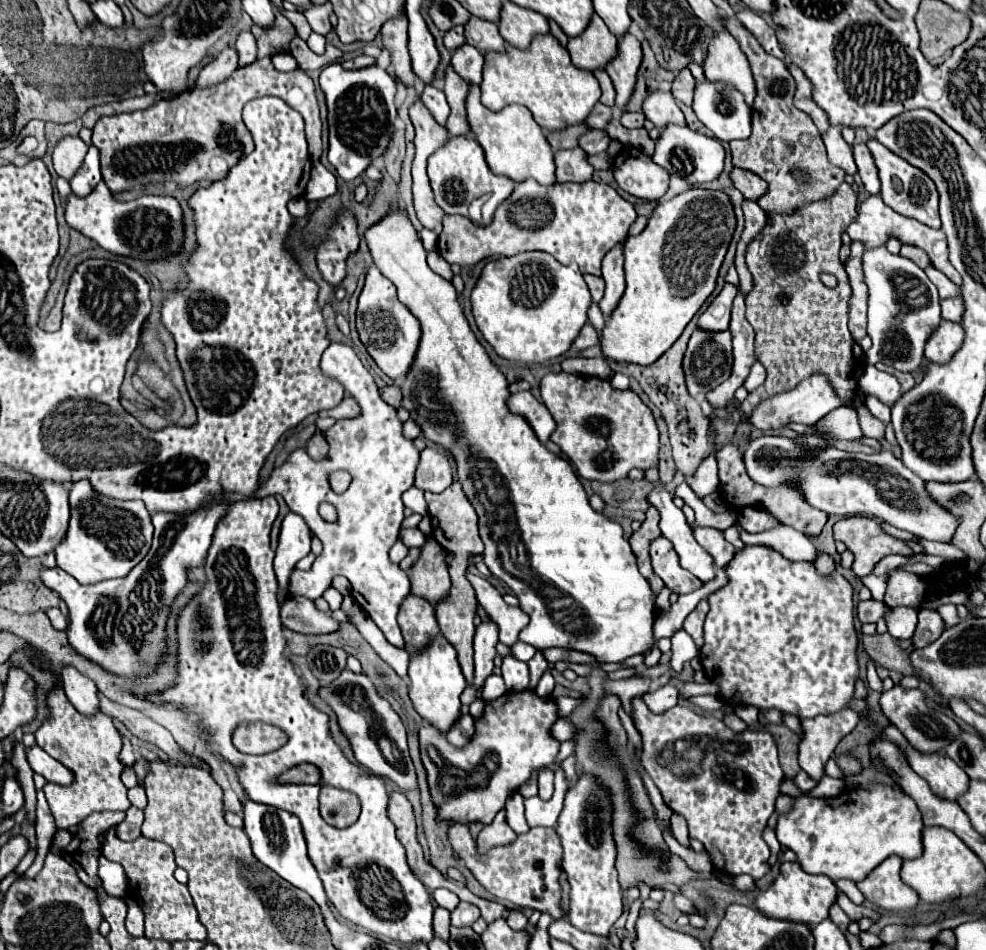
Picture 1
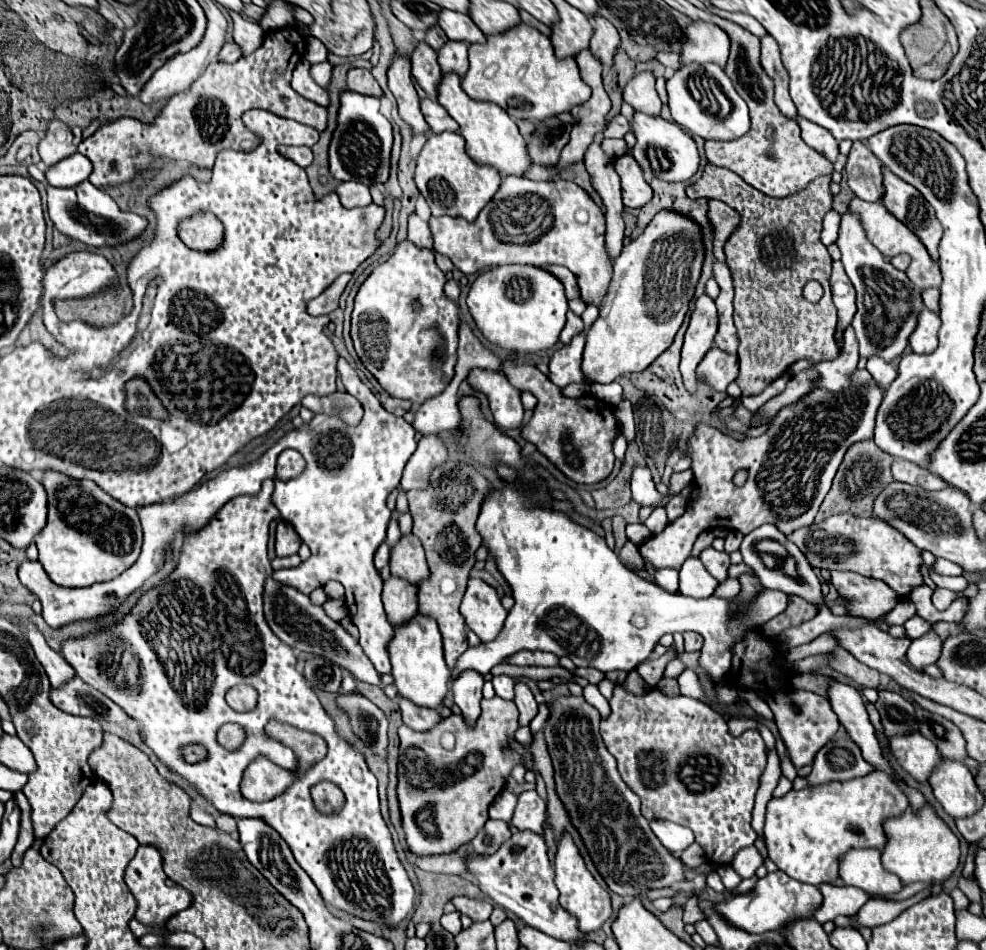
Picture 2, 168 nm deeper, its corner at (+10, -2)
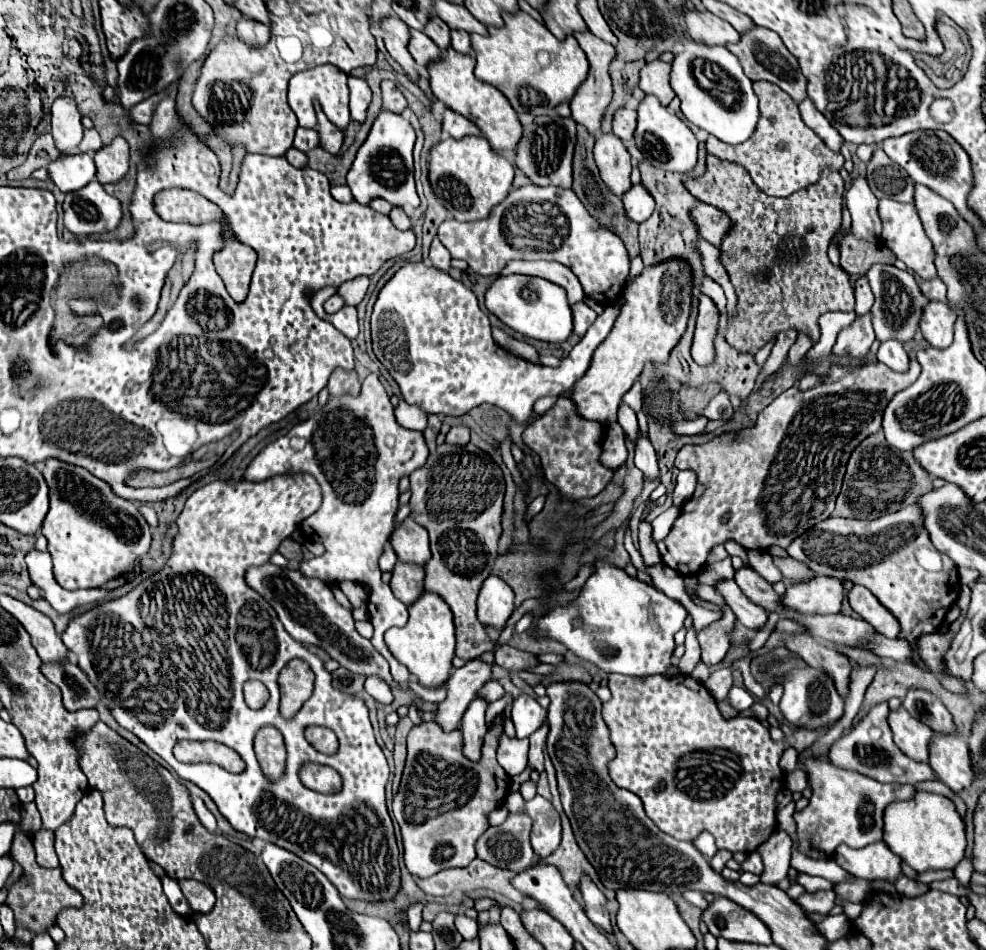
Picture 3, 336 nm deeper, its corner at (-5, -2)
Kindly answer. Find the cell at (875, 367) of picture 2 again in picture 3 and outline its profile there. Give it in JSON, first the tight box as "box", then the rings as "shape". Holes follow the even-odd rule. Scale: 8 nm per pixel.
{"box":[876,339,910,371],"shape":[[[888,339],[888,341],[880,343],[880,349],[878,349],[876,357],[878,357],[880,363],[888,365],[894,371],[906,371],[908,361],[910,361],[906,349],[896,339]]]}

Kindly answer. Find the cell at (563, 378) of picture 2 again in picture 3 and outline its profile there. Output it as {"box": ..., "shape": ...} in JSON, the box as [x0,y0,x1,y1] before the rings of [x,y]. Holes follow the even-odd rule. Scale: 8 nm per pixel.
{"box":[372,263,614,423],"shape":[[[406,263],[396,271],[396,275],[382,287],[374,311],[372,311],[372,345],[378,361],[388,369],[388,373],[398,383],[402,397],[406,403],[420,405],[426,413],[434,415],[452,415],[460,417],[466,415],[470,409],[490,403],[496,405],[512,415],[514,421],[524,423],[530,419],[532,405],[538,397],[544,395],[562,395],[564,391],[572,388],[572,385],[586,373],[592,353],[596,347],[606,339],[614,325],[614,309],[612,305],[606,305],[604,313],[596,319],[596,323],[588,329],[588,333],[582,337],[582,341],[572,349],[568,357],[562,359],[558,367],[544,367],[536,363],[528,363],[514,353],[508,353],[506,349],[500,349],[492,341],[490,335],[490,321],[480,311],[476,295],[460,281],[450,277],[448,273],[426,267],[424,263]]]}

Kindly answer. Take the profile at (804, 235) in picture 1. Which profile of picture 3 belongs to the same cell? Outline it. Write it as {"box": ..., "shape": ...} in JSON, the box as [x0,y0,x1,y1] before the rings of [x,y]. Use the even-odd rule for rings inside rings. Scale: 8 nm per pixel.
{"box":[684,155,854,353],"shape":[[[706,155],[706,173],[702,177],[684,179],[684,187],[698,201],[714,205],[716,209],[720,209],[730,217],[730,229],[720,243],[720,263],[728,271],[738,297],[736,315],[728,319],[728,331],[724,335],[734,349],[742,353],[758,351],[782,329],[804,331],[812,337],[812,341],[818,341],[820,315],[828,311],[854,309],[854,291],[848,283],[848,273],[844,273],[842,267],[834,267],[828,261],[828,245],[842,223],[840,211],[842,211],[844,181],[838,171],[824,169],[818,183],[790,195],[788,199],[778,199],[778,197],[764,195],[754,185],[750,173],[742,165],[732,161],[722,161],[714,155]]]}

